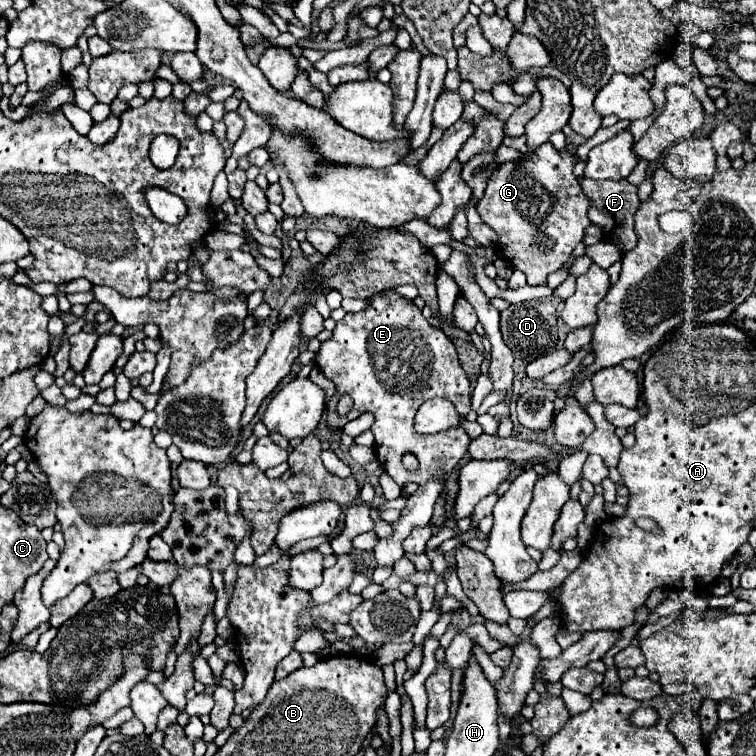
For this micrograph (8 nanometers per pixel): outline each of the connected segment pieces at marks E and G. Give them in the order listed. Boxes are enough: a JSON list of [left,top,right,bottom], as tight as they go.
[[317,291,471,487],[477,143,591,285]]

